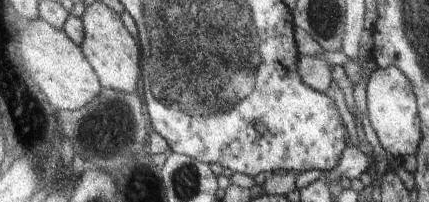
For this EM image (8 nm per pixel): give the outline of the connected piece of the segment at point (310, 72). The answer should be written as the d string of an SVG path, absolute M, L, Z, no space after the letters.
M325 51L321 55L306 56L301 54L298 63L299 75L311 89L324 93L333 83L333 67L341 61L350 59L344 51Z

